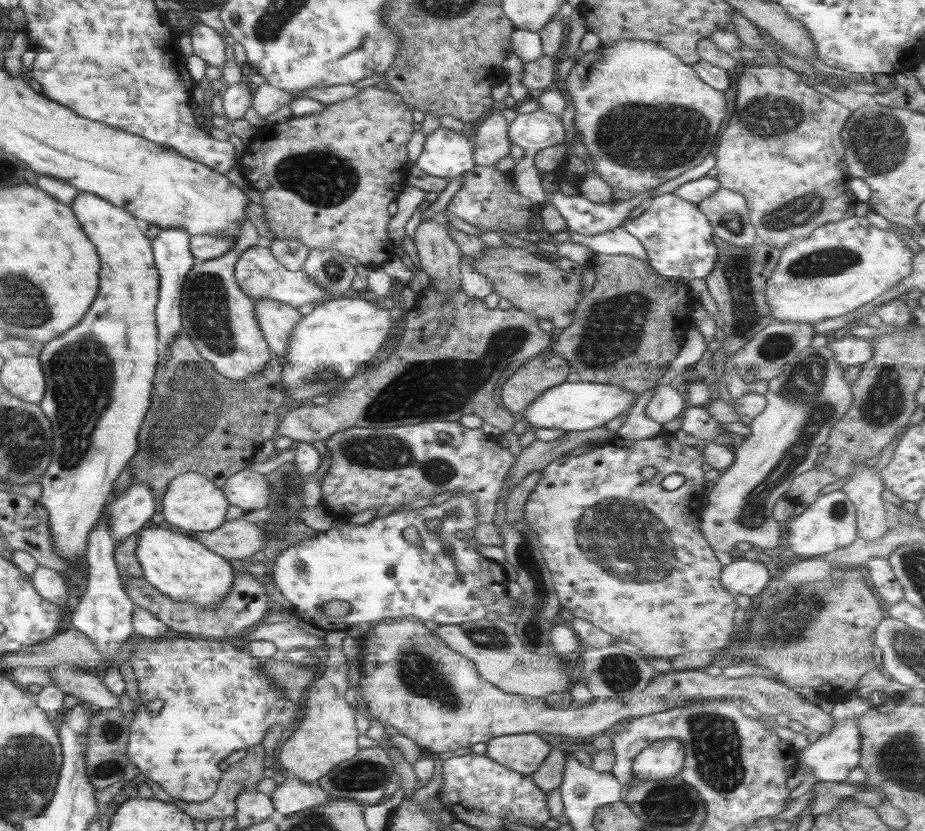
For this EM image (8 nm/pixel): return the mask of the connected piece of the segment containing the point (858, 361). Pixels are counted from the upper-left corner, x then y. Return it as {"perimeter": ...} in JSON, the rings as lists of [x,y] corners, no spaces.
{"perimeter":[[[850,334],[836,340],[829,348],[834,352],[836,363],[842,368],[862,365],[873,356],[873,347],[869,339],[853,337]]]}

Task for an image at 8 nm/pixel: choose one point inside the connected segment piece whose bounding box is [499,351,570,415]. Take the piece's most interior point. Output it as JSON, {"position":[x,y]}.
{"position":[545,371]}

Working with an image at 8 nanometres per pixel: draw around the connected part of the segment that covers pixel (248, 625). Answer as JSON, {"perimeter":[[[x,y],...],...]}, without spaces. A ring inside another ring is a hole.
{"perimeter":[[[247,568],[240,574],[234,573],[234,583],[230,591],[222,597],[222,601],[216,607],[200,607],[190,601],[176,601],[166,593],[158,591],[143,576],[138,579],[130,577],[124,591],[132,602],[154,613],[154,616],[157,616],[158,620],[164,622],[170,629],[176,630],[181,635],[210,639],[223,637],[231,639],[232,636],[242,636],[248,630],[256,628],[260,622],[265,620],[269,612],[269,605],[273,600],[273,596],[266,592],[262,581],[258,580]]]}

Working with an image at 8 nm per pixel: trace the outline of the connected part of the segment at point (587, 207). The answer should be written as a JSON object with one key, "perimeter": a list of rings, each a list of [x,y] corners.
{"perimeter":[[[654,188],[641,192],[628,201],[595,204],[582,195],[566,196],[560,189],[545,196],[564,218],[567,228],[585,236],[597,236],[621,227],[626,217],[644,201],[653,199]]]}

